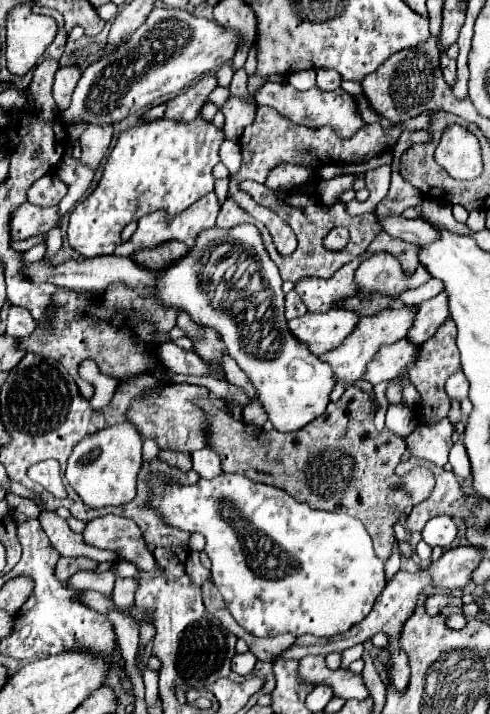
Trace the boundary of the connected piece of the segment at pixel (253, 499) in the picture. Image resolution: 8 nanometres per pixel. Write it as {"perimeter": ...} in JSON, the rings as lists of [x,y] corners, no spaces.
{"perimeter":[[[220,474],[212,480],[198,480],[192,486],[176,486],[176,484],[166,486],[166,484],[160,482],[158,476],[152,476],[152,490],[154,490],[154,496],[150,498],[150,506],[154,506],[158,510],[158,514],[162,514],[164,520],[170,526],[176,526],[176,528],[182,528],[182,530],[188,530],[188,532],[200,532],[206,538],[204,552],[212,560],[212,568],[210,568],[212,582],[220,590],[220,594],[224,596],[224,602],[226,602],[230,614],[234,616],[234,620],[254,636],[278,636],[278,634],[286,634],[286,632],[290,632],[294,636],[302,636],[302,634],[312,634],[312,636],[342,634],[342,632],[350,630],[354,624],[358,624],[366,614],[370,614],[378,594],[384,588],[384,570],[382,570],[384,564],[374,554],[370,534],[366,532],[362,522],[352,518],[352,516],[336,514],[336,512],[318,512],[318,510],[310,508],[308,504],[294,500],[288,492],[282,492],[280,488],[274,488],[274,486],[258,484],[258,482],[254,482],[254,480],[250,480],[242,474]]]}

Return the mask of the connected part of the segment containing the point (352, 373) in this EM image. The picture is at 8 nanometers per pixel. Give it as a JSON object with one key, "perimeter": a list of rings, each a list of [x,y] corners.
{"perimeter":[[[402,306],[402,308],[386,308],[384,312],[376,312],[374,316],[364,316],[358,322],[356,330],[334,352],[326,352],[320,358],[332,366],[340,382],[354,382],[364,376],[366,364],[370,364],[370,360],[378,354],[378,348],[382,344],[394,344],[406,338],[406,332],[410,332],[410,324],[414,322],[414,312],[418,312],[416,306]]]}

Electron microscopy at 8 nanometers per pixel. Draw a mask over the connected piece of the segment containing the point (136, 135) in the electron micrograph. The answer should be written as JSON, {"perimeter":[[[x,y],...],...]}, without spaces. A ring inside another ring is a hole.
{"perimeter":[[[202,116],[192,122],[138,120],[134,128],[118,136],[98,188],[72,210],[68,224],[70,246],[84,258],[112,254],[126,224],[154,210],[166,210],[170,216],[186,210],[200,196],[214,190],[212,168],[220,162],[218,148],[222,142],[224,132]]]}

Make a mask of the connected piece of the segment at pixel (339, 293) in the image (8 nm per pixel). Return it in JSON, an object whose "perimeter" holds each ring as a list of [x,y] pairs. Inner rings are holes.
{"perimeter":[[[354,258],[346,266],[342,266],[332,278],[306,278],[296,284],[298,296],[304,300],[308,312],[328,312],[336,308],[340,302],[350,298],[354,288],[354,270],[358,268],[360,260]]]}

